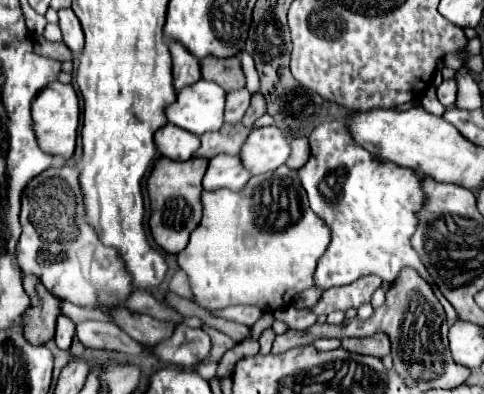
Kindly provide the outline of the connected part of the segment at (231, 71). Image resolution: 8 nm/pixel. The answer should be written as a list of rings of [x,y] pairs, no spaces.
[[[206,56],[200,60],[202,78],[220,84],[226,92],[244,88],[244,72],[240,68],[240,62],[236,56],[230,56],[228,60],[216,60],[216,56]]]

